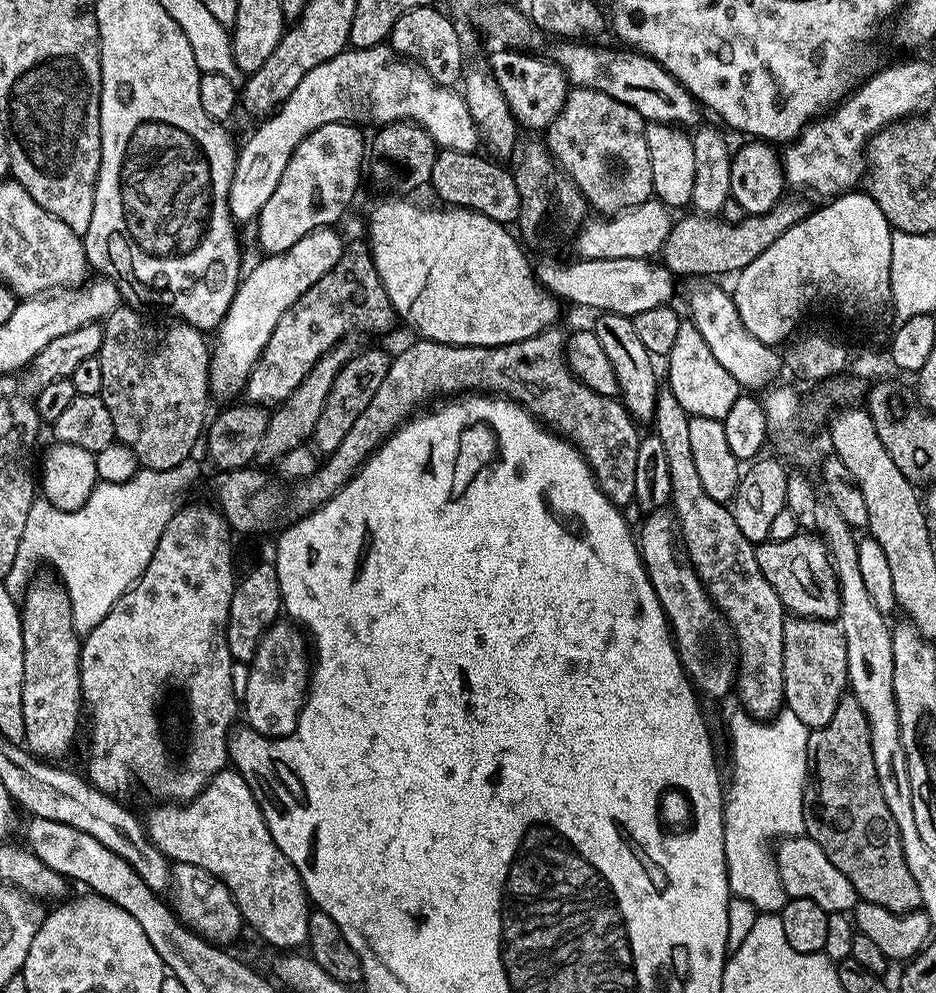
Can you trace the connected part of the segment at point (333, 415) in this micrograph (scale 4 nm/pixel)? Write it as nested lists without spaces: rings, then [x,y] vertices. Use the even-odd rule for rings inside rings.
[[[368,348],[365,352],[364,349],[357,351],[356,356],[350,358],[350,362],[346,362],[346,366],[342,366],[342,370],[338,374],[338,378],[334,378],[334,386],[330,386],[330,394],[322,406],[322,418],[318,418],[318,426],[312,431],[312,440],[317,453],[329,454],[338,450],[338,442],[342,442],[342,438],[346,438],[346,434],[350,431],[350,426],[354,426],[358,414],[362,414],[362,410],[366,410],[366,406],[370,406],[370,398],[374,398],[378,386],[382,386],[382,378],[386,378],[389,363],[389,353],[384,353],[380,348]]]

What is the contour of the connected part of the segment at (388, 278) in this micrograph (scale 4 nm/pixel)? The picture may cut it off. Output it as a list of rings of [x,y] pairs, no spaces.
[[[384,200],[372,208],[368,216],[368,237],[366,243],[372,254],[374,270],[378,270],[378,278],[386,290],[392,303],[393,313],[400,316],[413,328],[417,337],[434,342],[442,342],[450,346],[482,346],[483,348],[497,348],[506,346],[510,342],[522,342],[526,338],[534,338],[534,334],[542,334],[547,328],[557,323],[561,305],[557,297],[553,296],[540,282],[534,273],[534,268],[528,265],[524,252],[520,249],[521,241],[515,235],[511,236],[509,229],[496,220],[486,218],[482,214],[472,212],[468,208],[453,208],[451,206],[436,206],[440,208],[419,208],[408,200]]]

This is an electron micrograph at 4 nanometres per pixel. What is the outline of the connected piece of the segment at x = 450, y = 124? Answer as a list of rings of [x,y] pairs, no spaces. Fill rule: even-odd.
[[[387,43],[376,44],[368,48],[347,48],[316,66],[298,82],[298,87],[284,100],[275,112],[265,117],[250,138],[237,151],[234,177],[231,178],[228,205],[233,220],[237,223],[251,223],[259,216],[262,206],[274,194],[286,163],[294,150],[305,140],[308,134],[322,126],[354,122],[364,112],[376,123],[376,126],[393,124],[394,121],[410,120],[417,123],[430,134],[439,149],[458,153],[475,153],[480,144],[479,127],[474,124],[463,95],[453,87],[441,86],[425,68],[395,53]]]

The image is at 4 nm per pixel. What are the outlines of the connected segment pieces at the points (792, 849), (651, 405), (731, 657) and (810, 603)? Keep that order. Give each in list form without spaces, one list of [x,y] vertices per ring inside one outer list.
[[[807,835],[793,836],[779,841],[780,849],[776,852],[774,866],[781,876],[782,886],[789,897],[810,898],[810,902],[818,902],[822,910],[829,914],[833,912],[851,913],[858,897],[850,878],[826,858],[822,846],[818,842],[809,840]]]
[[[600,312],[597,315],[594,331],[598,342],[602,342],[602,350],[606,350],[607,357],[610,358],[610,366],[614,366],[614,374],[618,374],[618,386],[620,387],[619,399],[625,408],[628,409],[628,415],[637,421],[651,421],[656,414],[656,393],[658,391],[658,383],[656,384],[656,368],[654,358],[646,350],[646,346],[642,346],[642,342],[638,339],[638,334],[634,334],[634,322],[632,317],[622,312]]]
[[[668,510],[655,511],[646,520],[648,521],[641,526],[640,532],[638,528],[640,556],[654,586],[654,594],[658,594],[658,602],[668,617],[676,651],[680,653],[680,664],[697,693],[704,695],[705,692],[708,696],[731,693],[738,667],[738,653],[732,628],[709,598],[708,589],[692,569],[692,563],[678,543],[673,513]]]
[[[797,534],[794,538],[757,543],[758,570],[774,586],[774,594],[793,617],[807,616],[809,620],[835,621],[840,615],[840,591],[828,557],[828,547],[816,534]]]

